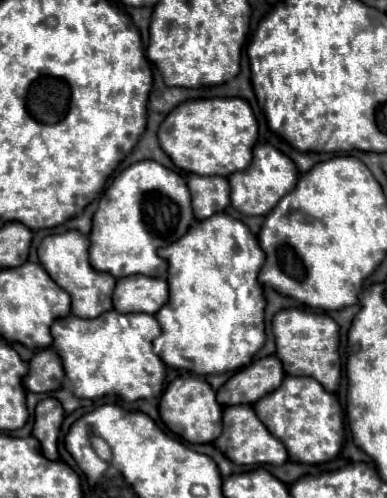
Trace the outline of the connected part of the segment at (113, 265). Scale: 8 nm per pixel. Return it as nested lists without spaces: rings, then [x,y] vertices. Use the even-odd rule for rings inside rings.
[[[140,161],[124,169],[112,185],[106,189],[104,197],[98,203],[98,209],[94,213],[92,231],[90,231],[90,263],[96,271],[110,273],[116,279],[128,277],[128,275],[148,275],[148,277],[166,277],[166,261],[158,255],[160,247],[166,247],[174,241],[178,241],[192,225],[194,213],[190,205],[190,191],[186,187],[186,181],[174,173],[172,169],[162,167],[156,161]]]

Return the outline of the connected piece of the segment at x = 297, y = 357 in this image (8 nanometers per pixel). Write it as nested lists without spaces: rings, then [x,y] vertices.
[[[302,309],[278,311],[272,319],[272,333],[276,337],[276,355],[284,365],[286,375],[314,377],[328,393],[338,389],[342,361],[340,361],[340,331],[334,319],[322,313],[308,313]]]

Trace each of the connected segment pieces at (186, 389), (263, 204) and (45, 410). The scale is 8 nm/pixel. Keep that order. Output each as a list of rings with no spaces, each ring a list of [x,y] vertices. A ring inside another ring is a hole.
[[[184,375],[176,377],[160,399],[160,417],[166,427],[188,443],[212,443],[222,433],[222,407],[216,401],[216,393],[204,377]]]
[[[264,143],[264,145],[256,145],[254,147],[254,157],[248,169],[232,173],[228,177],[230,181],[230,199],[232,199],[232,207],[244,215],[268,215],[276,203],[294,189],[296,181],[298,181],[298,171],[296,165],[292,163],[292,159],[288,159],[282,151],[274,149],[272,145]]]
[[[46,397],[36,405],[32,435],[40,441],[42,453],[48,459],[58,459],[58,433],[64,421],[64,409],[58,399]]]

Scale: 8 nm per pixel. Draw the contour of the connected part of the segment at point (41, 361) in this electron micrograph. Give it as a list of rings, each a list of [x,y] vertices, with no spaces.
[[[44,349],[38,351],[30,361],[30,371],[24,379],[24,385],[32,393],[50,393],[62,389],[64,369],[56,351]]]

